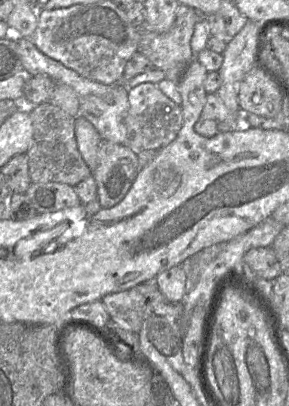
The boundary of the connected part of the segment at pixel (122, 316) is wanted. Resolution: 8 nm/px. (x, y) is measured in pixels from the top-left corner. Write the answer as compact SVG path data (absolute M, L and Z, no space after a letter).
M141 283L125 291L107 294L101 299L110 317L136 334L143 321L152 314L147 284Z

